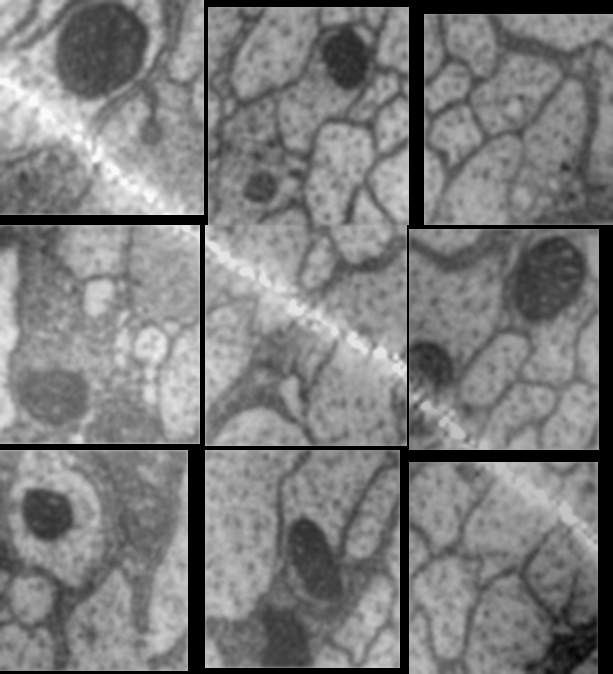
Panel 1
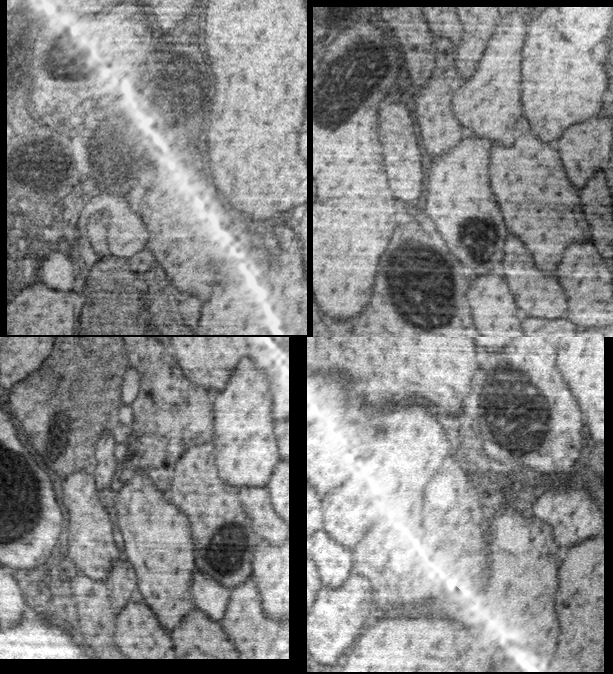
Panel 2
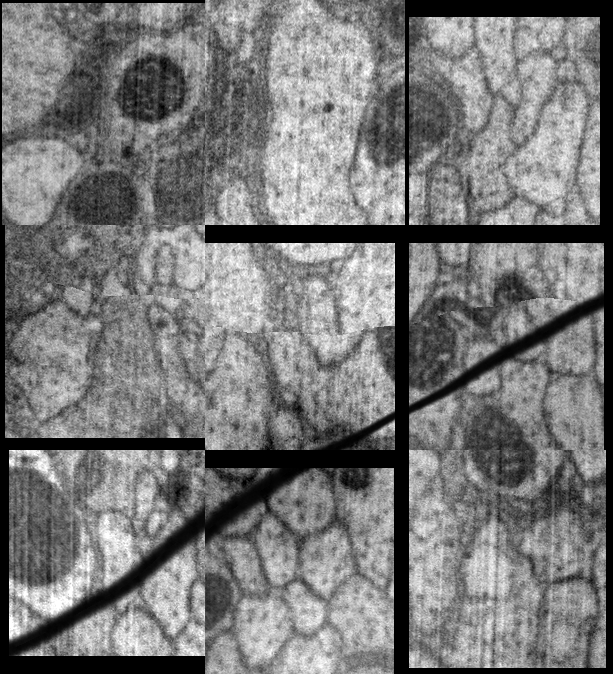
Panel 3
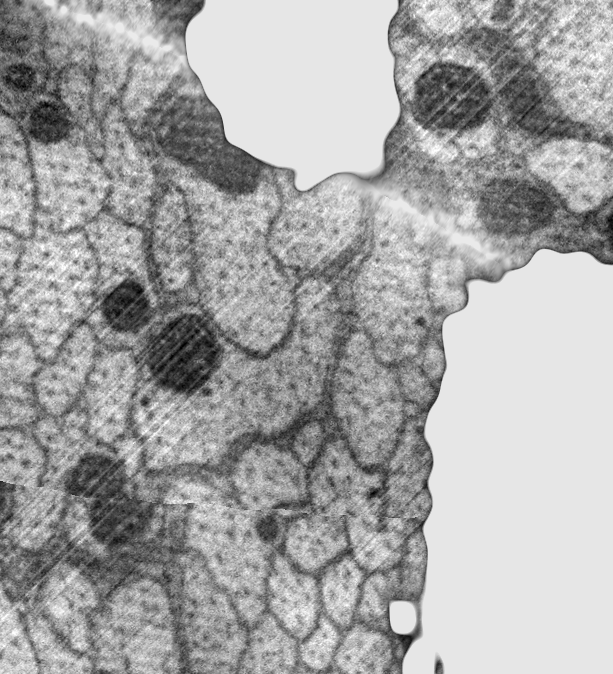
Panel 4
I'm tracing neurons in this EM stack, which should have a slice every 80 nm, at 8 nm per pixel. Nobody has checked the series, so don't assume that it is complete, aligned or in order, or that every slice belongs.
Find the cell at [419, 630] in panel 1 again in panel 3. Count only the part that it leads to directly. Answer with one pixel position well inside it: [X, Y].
[537, 72]

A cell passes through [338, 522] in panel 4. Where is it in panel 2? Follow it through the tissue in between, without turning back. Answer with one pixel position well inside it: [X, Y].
[323, 451]

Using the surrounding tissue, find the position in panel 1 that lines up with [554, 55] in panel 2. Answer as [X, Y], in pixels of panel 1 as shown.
[497, 664]

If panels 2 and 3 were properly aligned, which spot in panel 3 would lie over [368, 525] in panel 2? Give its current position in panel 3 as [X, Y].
[343, 589]

